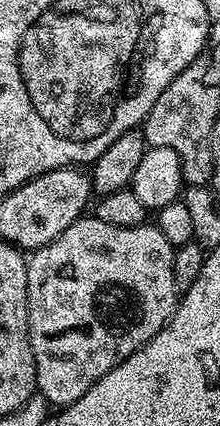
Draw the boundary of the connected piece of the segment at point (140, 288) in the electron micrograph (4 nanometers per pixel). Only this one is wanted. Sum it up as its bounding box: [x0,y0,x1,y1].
[27,217,179,408]

